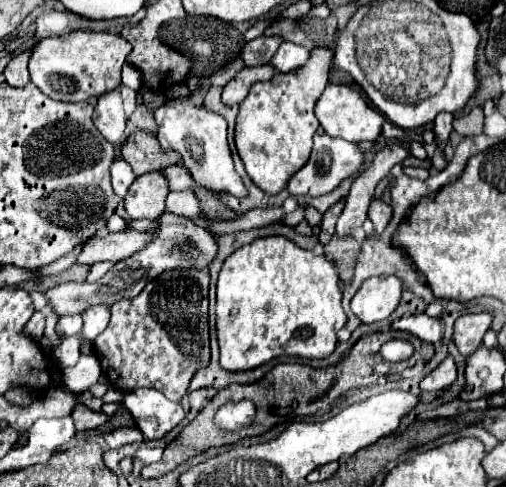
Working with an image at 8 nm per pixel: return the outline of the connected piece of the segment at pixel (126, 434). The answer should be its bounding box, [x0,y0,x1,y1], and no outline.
[104,427,144,449]

